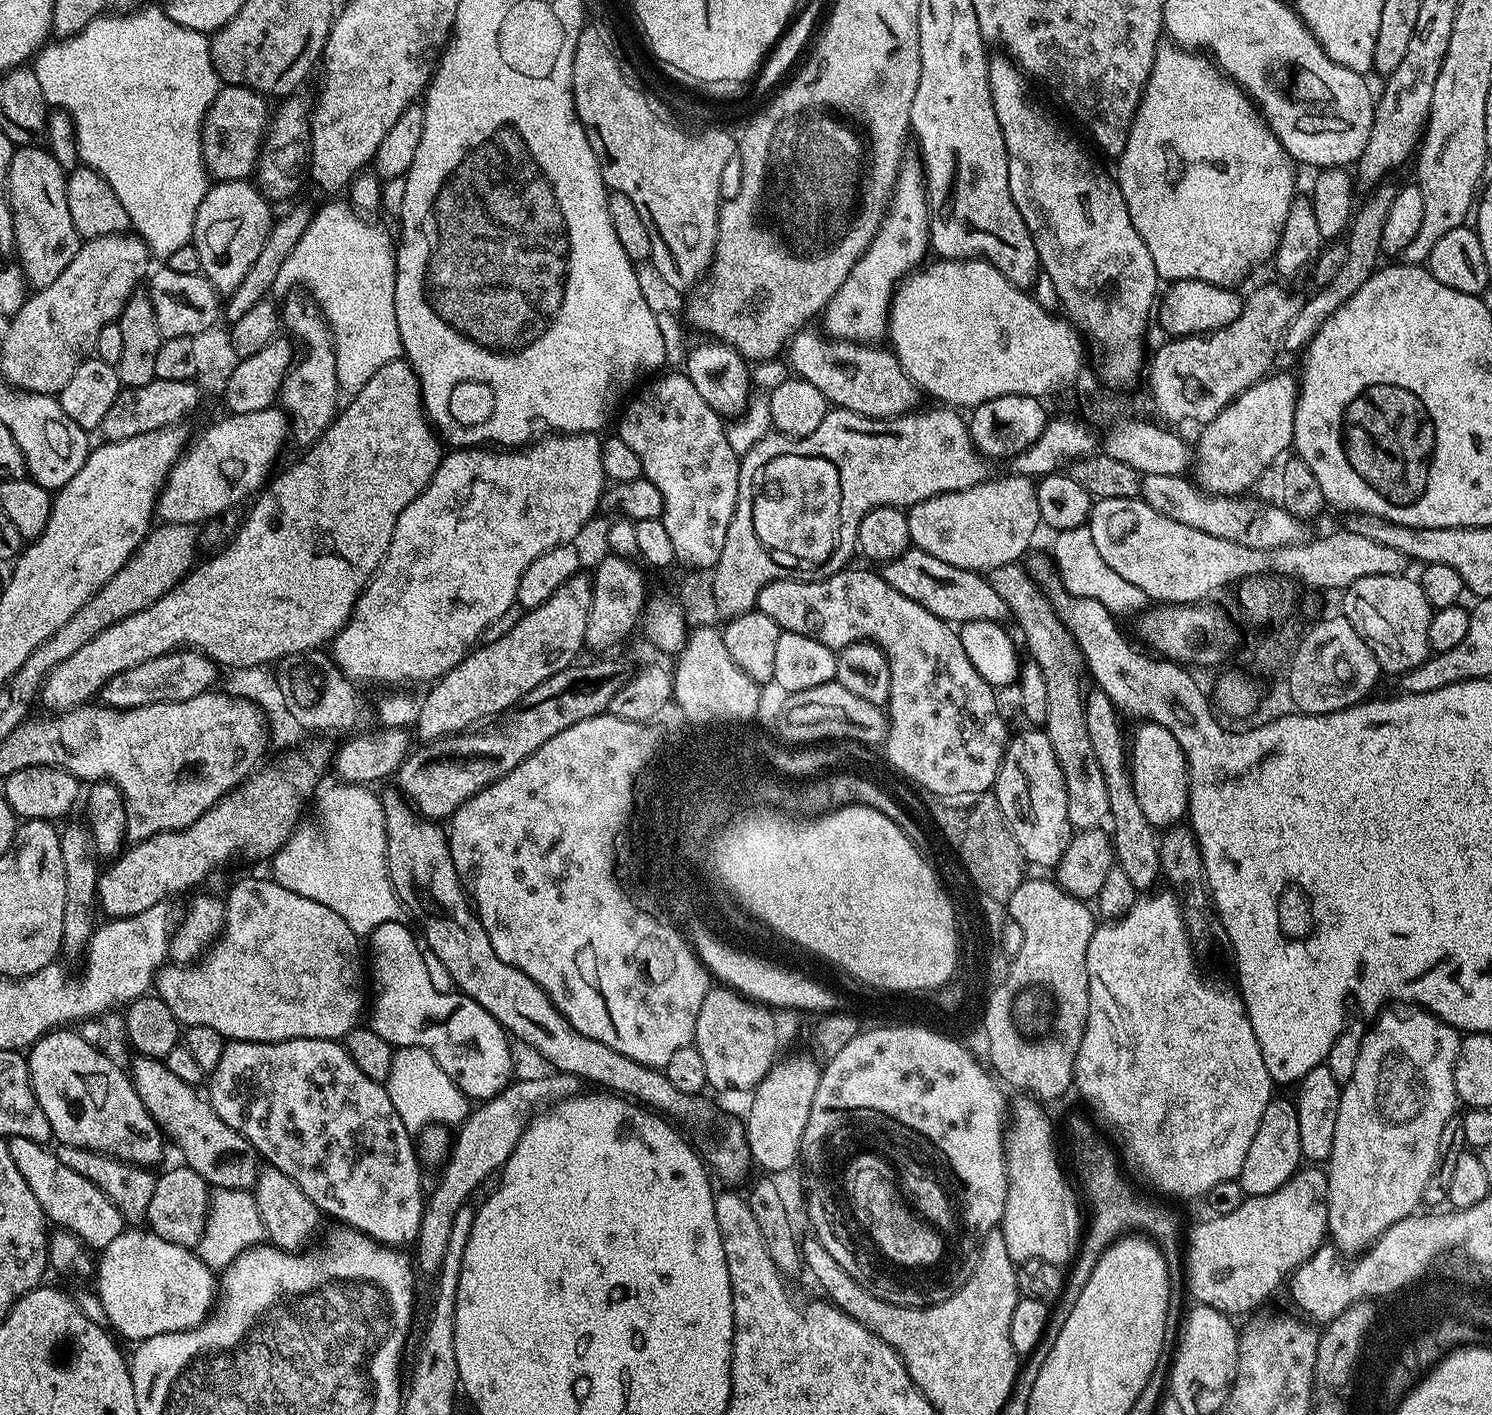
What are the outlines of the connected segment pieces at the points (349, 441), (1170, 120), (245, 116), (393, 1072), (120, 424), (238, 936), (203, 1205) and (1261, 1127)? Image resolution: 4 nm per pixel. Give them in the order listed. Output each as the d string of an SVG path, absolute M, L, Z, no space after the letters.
M401 358L386 362L386 366L382 366L382 370L378 370L378 374L374 374L374 378L370 378L370 382L366 382L366 386L362 386L362 390L355 392L349 400L352 401L345 408L343 405L337 411L332 425L318 437L315 444L305 451L308 453L293 468L286 469L281 476L273 475L267 481L266 487L255 497L256 505L249 510L244 525L237 530L236 537L228 545L225 543L219 549L221 552L217 556L210 557L205 564L197 563L192 571L182 577L166 595L158 598L158 602L130 614L124 620L114 622L109 628L102 630L94 638L90 638L90 642L86 642L82 650L70 654L66 662L54 666L52 673L44 680L38 697L39 703L44 703L49 713L69 712L71 708L78 708L81 704L89 703L103 688L104 683L114 678L114 674L122 674L122 670L130 670L130 666L150 662L150 658L156 658L167 652L184 649L203 652L219 665L224 667L225 664L226 669L233 670L260 665L272 666L285 660L287 656L307 654L336 639L336 635L344 629L346 622L351 618L360 593L364 591L372 575L375 574L376 567L381 564L384 555L388 553L388 547L394 538L394 526L398 522L398 514L402 514L402 510L406 510L406 506L410 506L410 502L414 502L414 498L418 498L418 494L426 490L430 478L434 478L442 459L442 451L440 452L442 441L428 417L424 415L424 399L420 393L420 383L414 370L408 365L407 359Z
M1171 42L1161 43L1157 47L1154 66L1150 70L1150 78L1144 87L1144 96L1130 126L1126 146L1118 157L1117 164L1120 165L1117 166L1116 172L1114 171L1114 179L1122 190L1126 210L1130 210L1130 222L1134 222L1134 230L1138 230L1142 242L1146 242L1146 250L1150 250L1150 258L1154 258L1154 270L1161 281L1201 280L1221 286L1236 286L1255 264L1262 263L1267 256L1269 259L1275 253L1276 243L1280 241L1280 229L1284 226L1284 213L1290 210L1290 202L1298 195L1297 165L1292 157L1285 153L1281 144L1274 144L1270 138L1264 138L1266 129L1268 124L1260 115L1259 108L1252 103L1252 99L1245 96L1244 91L1232 79L1225 76L1207 55L1178 48Z
M240 84L221 87L202 126L202 154L208 175L213 181L247 180L255 173L260 145L270 119L269 101L252 88Z
M401 1048L393 1055L386 1087L398 1118L402 1118L406 1130L413 1134L423 1132L430 1124L459 1126L470 1111L470 1101L462 1089L434 1062L434 1054L421 1048Z
M151 380L146 386L133 388L121 387L118 398L114 398L114 406L102 418L99 431L104 432L103 439L125 440L138 438L138 434L150 434L150 430L162 430L179 425L183 416L192 412L192 407L200 400L200 388L196 380L170 382L169 380Z
M248 876L245 880L240 880L226 895L224 906L224 930L220 933L215 944L204 953L199 963L178 964L175 962L165 963L164 967L156 973L154 981L155 995L160 996L166 1006L174 1014L174 1018L179 1020L181 1025L193 1028L194 1026L210 1026L210 1030L218 1030L225 1041L249 1040L250 1042L266 1042L267 1044L277 1044L279 1040L297 1040L298 1038L314 1038L315 1040L335 1040L348 1035L351 1028L357 1027L360 1011L366 1008L366 964L360 961L361 941L346 926L330 906L322 906L322 902L314 902L314 898L302 898L302 894L294 894L294 890L286 890L276 880L260 876Z
M179 1166L160 1172L156 1178L154 1195L150 1197L147 1227L154 1235L176 1246L195 1249L200 1243L208 1221L208 1205L212 1203L210 1186L193 1168Z
M1295 1103L1268 1104L1262 1114L1262 1122L1258 1122L1254 1142L1250 1142L1250 1151L1246 1153L1246 1162L1242 1162L1238 1177L1245 1197L1274 1194L1274 1190L1281 1188L1301 1167L1302 1142L1298 1142L1298 1114Z

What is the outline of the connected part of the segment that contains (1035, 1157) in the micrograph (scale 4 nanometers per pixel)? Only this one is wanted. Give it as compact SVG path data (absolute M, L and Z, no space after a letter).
M1020 1094L1017 1097L1013 1104L1011 1101L1010 1119L1007 1121L1004 1134L1008 1189L1004 1216L998 1227L1004 1231L1006 1250L1014 1262L1041 1260L1064 1266L1075 1257L1082 1239L1082 1200L1073 1181L1066 1175L1065 1165L1064 1168L1060 1165L1060 1156L1056 1153L1056 1136L1052 1133L1052 1120L1044 1109L1047 1107L1027 1094Z

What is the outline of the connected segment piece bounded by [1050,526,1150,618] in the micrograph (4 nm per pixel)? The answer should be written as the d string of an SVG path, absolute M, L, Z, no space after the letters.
M1088 527L1057 532L1054 539L1056 541L1053 542L1052 548L1050 547L1050 555L1071 596L1094 598L1094 602L1102 602L1102 606L1106 606L1106 610L1110 610L1120 618L1123 618L1127 612L1136 614L1149 607L1150 601L1145 592L1138 590L1138 586L1134 586L1134 582L1126 582L1126 578L1122 578L1122 574L1118 574L1116 571L1110 570L1110 566L1106 566L1106 558L1102 558L1102 554L1098 554L1098 546L1094 546L1094 538Z

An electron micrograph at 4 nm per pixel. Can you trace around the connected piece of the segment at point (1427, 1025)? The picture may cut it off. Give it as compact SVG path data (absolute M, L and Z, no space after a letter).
M1393 1003L1385 1007L1375 1017L1376 1025L1369 1027L1362 1038L1362 1051L1358 1053L1358 1062L1354 1065L1354 1074L1350 1074L1348 1081L1342 1085L1340 1105L1338 1106L1338 1123L1334 1126L1334 1150L1331 1158L1326 1161L1326 1175L1328 1177L1328 1236L1331 1243L1339 1248L1341 1253L1359 1254L1370 1247L1387 1228L1394 1226L1402 1218L1413 1215L1416 1207L1421 1207L1426 1182L1430 1182L1433 1172L1441 1157L1440 1139L1442 1126L1450 1122L1452 1116L1457 1115L1458 1101L1454 1090L1454 1062L1460 1049L1461 1033L1452 1028L1444 1020L1440 1020L1425 1008L1418 1008L1415 1004Z

